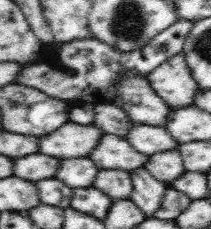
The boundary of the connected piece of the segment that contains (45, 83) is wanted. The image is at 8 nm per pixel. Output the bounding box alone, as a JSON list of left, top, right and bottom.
[16,19,194,103]

